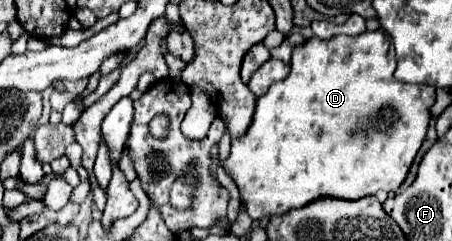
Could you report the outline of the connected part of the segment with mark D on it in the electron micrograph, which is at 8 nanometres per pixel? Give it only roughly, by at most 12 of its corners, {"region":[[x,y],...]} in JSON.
{"region":[[318,37],[224,161],[252,219],[394,193],[436,89]]}

